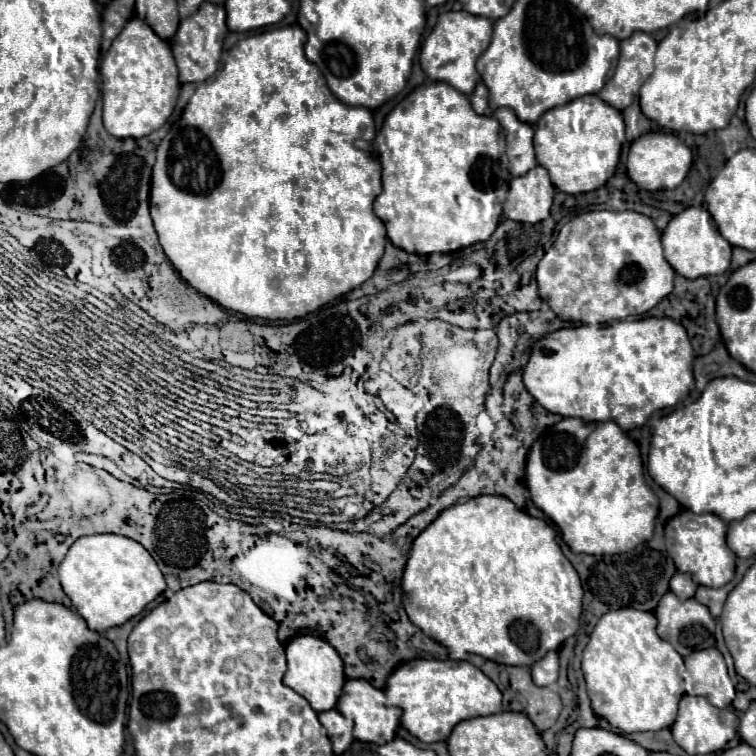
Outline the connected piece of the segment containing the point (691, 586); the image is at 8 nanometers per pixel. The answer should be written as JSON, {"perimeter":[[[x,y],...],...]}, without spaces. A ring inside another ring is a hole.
{"perimeter":[[[678,571],[678,573],[672,577],[672,581],[670,581],[670,591],[676,593],[676,595],[684,601],[684,599],[694,597],[696,583],[692,581],[692,577],[690,577],[688,573],[680,573],[680,571]]]}

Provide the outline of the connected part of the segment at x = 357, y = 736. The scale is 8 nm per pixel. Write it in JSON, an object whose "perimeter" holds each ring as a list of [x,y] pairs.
{"perimeter":[[[348,679],[344,683],[344,691],[342,691],[342,695],[336,703],[336,709],[346,719],[352,721],[354,741],[368,741],[368,743],[378,743],[378,745],[384,745],[384,743],[394,739],[402,714],[401,709],[386,705],[386,695],[384,695],[382,689],[372,687],[364,679]]]}

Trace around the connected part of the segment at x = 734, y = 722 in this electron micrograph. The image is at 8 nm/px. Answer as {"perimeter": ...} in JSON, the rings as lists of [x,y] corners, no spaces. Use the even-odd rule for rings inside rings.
{"perimeter":[[[684,695],[680,699],[680,709],[678,709],[678,717],[674,721],[674,725],[670,727],[674,741],[690,755],[708,755],[708,753],[716,753],[720,749],[724,749],[724,745],[736,735],[736,727],[738,727],[738,715],[730,709],[716,709],[714,705],[710,705],[704,697],[690,697]]]}

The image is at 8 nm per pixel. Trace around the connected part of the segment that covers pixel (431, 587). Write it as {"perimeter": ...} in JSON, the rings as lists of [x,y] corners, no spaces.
{"perimeter":[[[480,495],[444,509],[412,541],[402,589],[410,621],[430,639],[452,651],[476,653],[502,665],[522,667],[534,665],[578,631],[584,595],[576,569],[556,543],[556,531],[500,495]]]}

